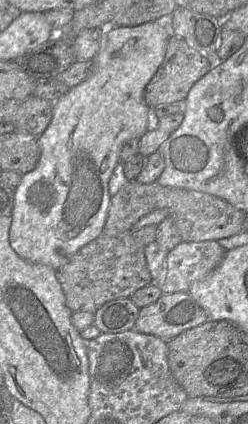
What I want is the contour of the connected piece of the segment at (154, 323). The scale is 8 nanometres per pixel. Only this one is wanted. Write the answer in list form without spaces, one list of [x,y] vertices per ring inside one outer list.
[[[188,291],[176,292],[162,294],[154,303],[140,308],[134,329],[168,342],[183,331],[207,321],[206,312]]]

